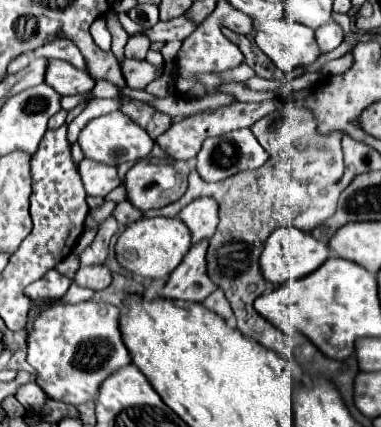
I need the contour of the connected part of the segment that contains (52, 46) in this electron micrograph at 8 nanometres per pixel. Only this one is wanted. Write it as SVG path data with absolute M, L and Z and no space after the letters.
M55 38L53 42L49 42L41 48L35 48L33 56L35 58L59 58L59 60L73 64L75 68L81 68L81 70L85 68L85 60L83 60L79 48L67 38Z

